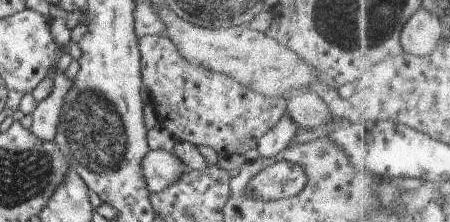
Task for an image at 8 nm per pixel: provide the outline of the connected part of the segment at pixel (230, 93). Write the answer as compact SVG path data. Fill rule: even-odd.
M162 34L154 35L154 36L144 36L137 38L138 41L138 50L139 50L139 68L140 68L140 76L141 82L146 88L146 92L148 92L149 101L153 104L153 110L155 111L155 116L158 120L158 123L164 127L176 141L184 141L189 142L192 146L208 146L214 150L219 156L228 156L230 154L244 154L244 152L248 152L248 150L252 150L252 148L256 148L258 144L258 140L262 138L262 135L269 131L270 128L274 126L280 120L280 117L285 113L285 101L281 98L266 98L264 95L260 95L260 93L254 92L254 90L248 89L241 84L238 84L235 80L232 80L229 76L224 76L224 74L218 74L217 72L210 72L206 70L206 68L202 68L202 66L198 66L188 62L188 60L184 60L178 50L176 50L176 46L172 44L172 41L169 38L164 37Z

